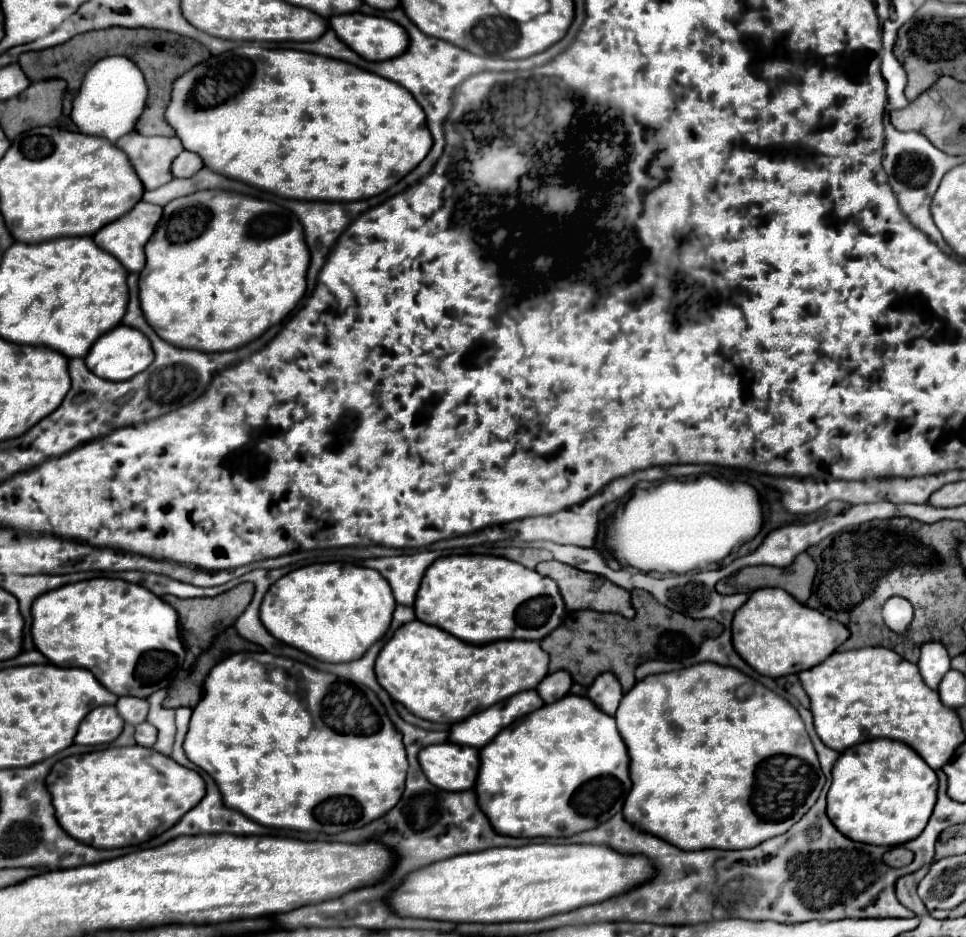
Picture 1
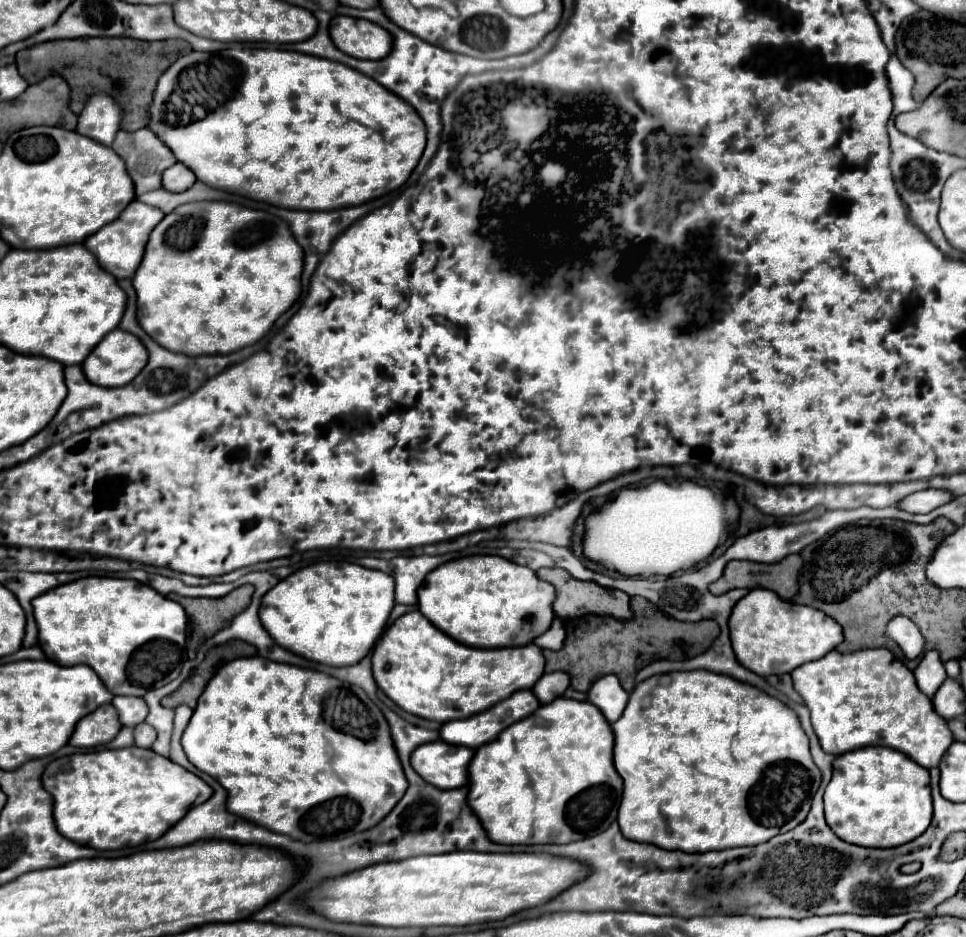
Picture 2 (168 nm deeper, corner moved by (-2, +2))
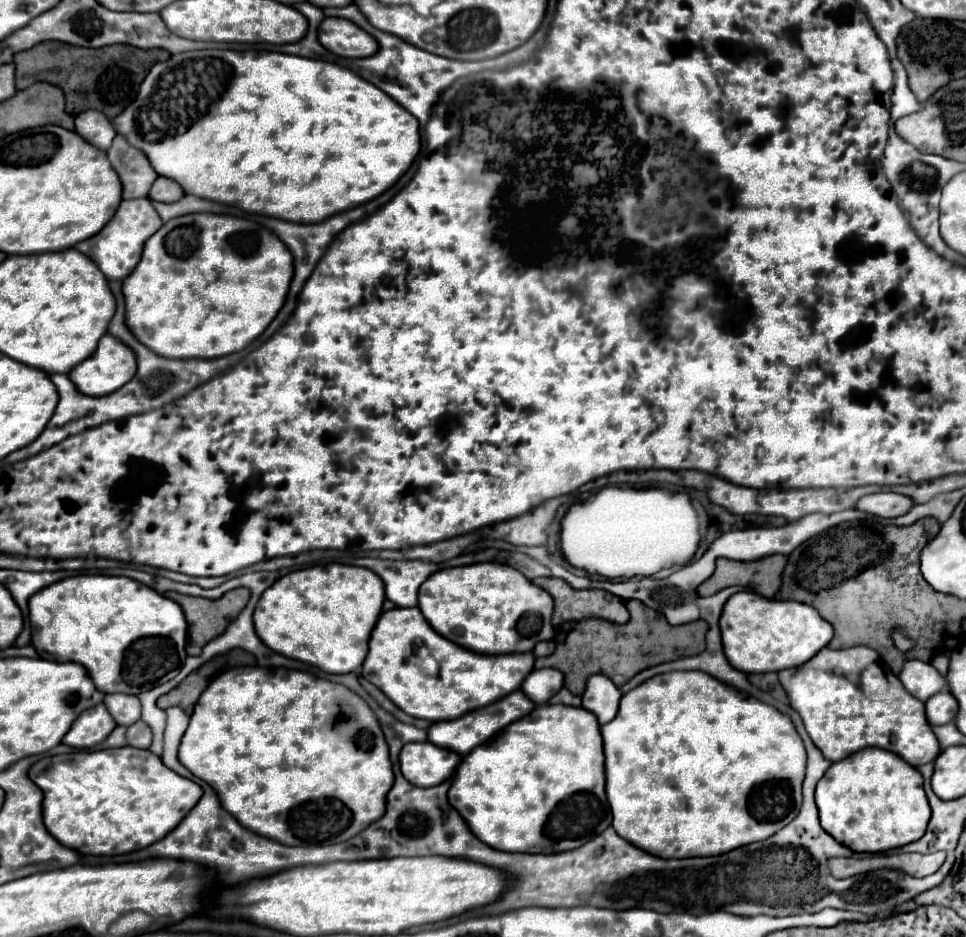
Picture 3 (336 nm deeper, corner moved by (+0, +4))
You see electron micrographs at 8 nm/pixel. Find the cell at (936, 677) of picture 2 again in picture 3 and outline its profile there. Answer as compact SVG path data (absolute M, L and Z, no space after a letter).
M907 660L899 674L899 680L909 694L923 702L945 688L945 678L931 664L921 660Z

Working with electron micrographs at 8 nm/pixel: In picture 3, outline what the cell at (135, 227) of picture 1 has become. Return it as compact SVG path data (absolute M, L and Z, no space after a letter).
M147 198L123 200L121 206L117 208L115 216L109 220L109 224L99 234L95 234L93 238L79 242L75 248L81 254L85 254L87 258L91 258L99 266L99 270L105 274L107 280L123 280L137 266L145 240L149 236L153 236L161 226L163 226L163 220L155 212L151 200L147 200Z

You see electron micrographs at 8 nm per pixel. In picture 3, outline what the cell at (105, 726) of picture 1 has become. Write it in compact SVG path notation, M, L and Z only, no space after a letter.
M97 704L85 710L73 722L71 730L63 738L63 744L73 748L91 748L103 742L115 726L117 724L113 724L113 718L109 716L109 712L105 712L105 704Z

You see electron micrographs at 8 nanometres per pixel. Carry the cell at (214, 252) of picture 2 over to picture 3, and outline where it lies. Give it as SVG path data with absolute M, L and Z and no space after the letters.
M187 214L173 218L165 222L159 232L155 232L147 242L141 256L141 262L135 266L135 270L123 280L123 296L125 296L125 322L131 330L131 334L145 344L149 350L153 350L159 356L165 358L221 358L225 354L241 352L245 346L249 346L257 336L265 332L265 328L271 324L271 320L277 316L277 312L283 306L283 300L287 296L289 284L293 278L293 256L285 252L285 244L281 244L275 236L269 236L269 230L265 226L259 226L253 220L235 218L235 216L223 216L223 214Z

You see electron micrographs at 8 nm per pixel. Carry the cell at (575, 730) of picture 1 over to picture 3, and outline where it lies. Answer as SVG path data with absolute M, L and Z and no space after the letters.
M561 704L537 706L529 716L509 724L509 728L477 746L469 756L463 756L447 796L469 830L495 850L557 854L579 848L611 824L611 808L605 796L603 738L597 718L585 708Z

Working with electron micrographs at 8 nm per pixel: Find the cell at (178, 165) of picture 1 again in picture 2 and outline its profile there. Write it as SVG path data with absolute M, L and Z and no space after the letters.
M177 162L171 168L167 168L163 172L163 188L167 188L169 192L183 192L187 190L193 182L195 182L195 174L191 168L187 168L185 164Z

